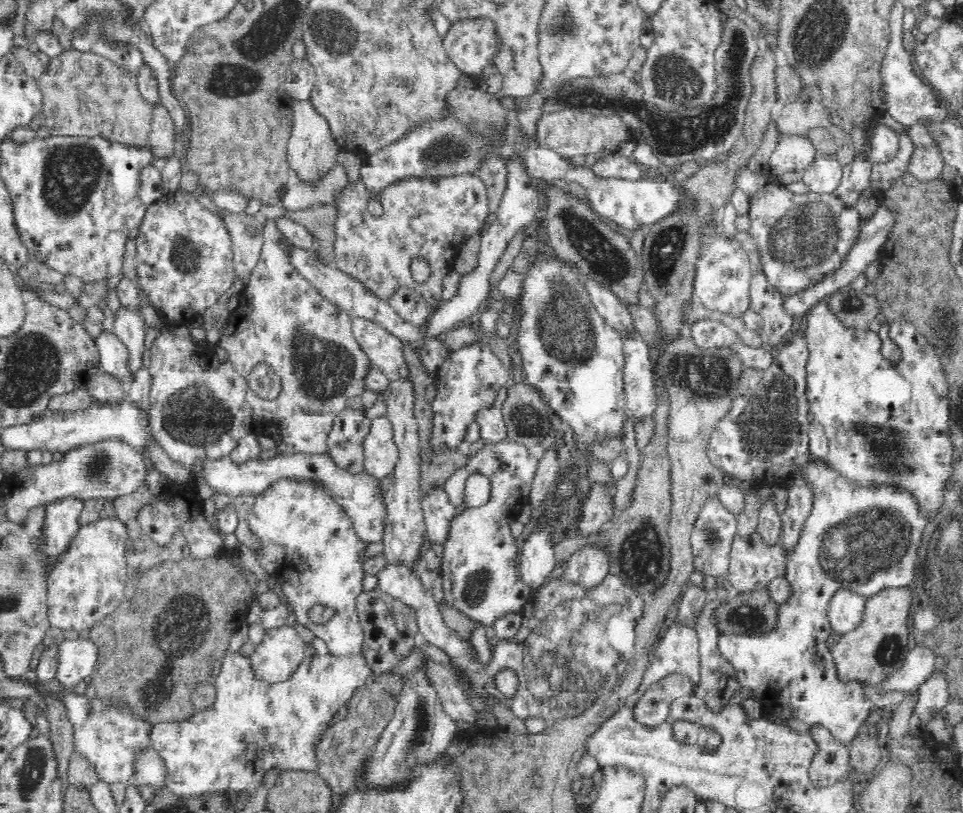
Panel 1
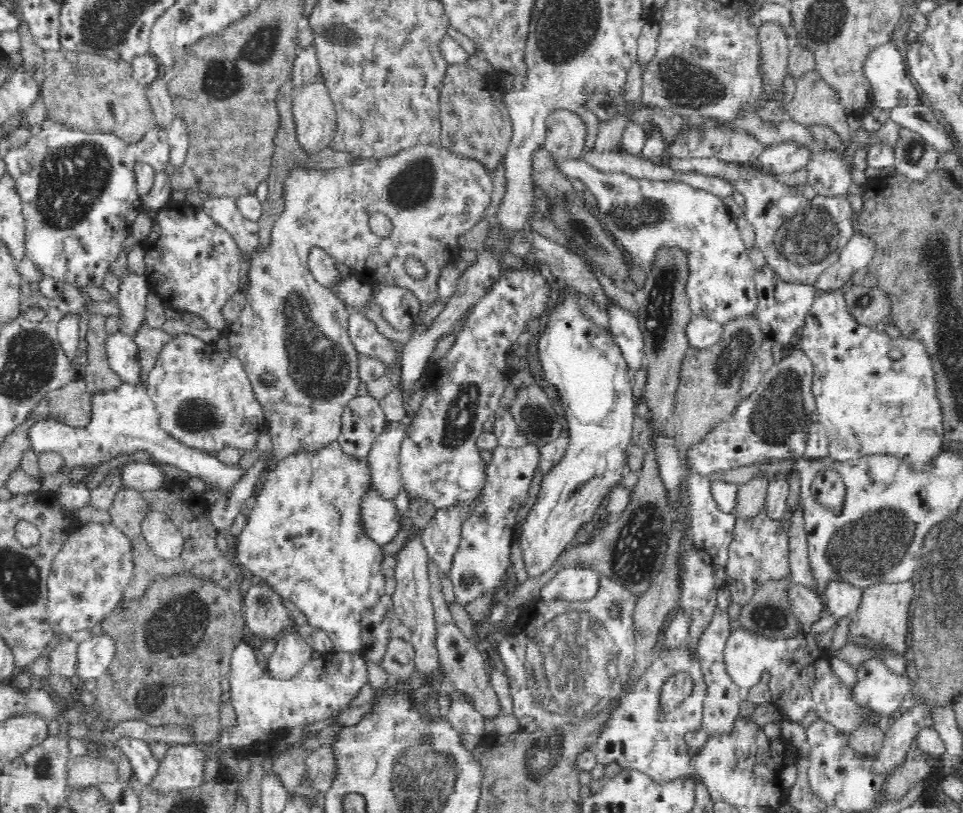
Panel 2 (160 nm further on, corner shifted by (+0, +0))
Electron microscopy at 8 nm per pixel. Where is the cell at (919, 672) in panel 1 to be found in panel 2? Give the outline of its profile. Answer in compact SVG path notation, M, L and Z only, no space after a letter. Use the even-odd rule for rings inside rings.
M876 659L865 663L856 675L852 697L888 717L901 708L904 696L914 685L909 676L892 671L884 662Z

